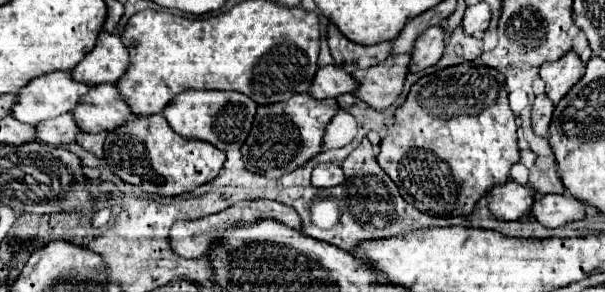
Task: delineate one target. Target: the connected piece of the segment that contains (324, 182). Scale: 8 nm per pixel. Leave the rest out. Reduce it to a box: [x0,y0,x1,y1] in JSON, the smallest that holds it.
[312,164,344,188]

